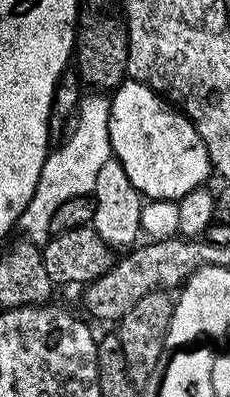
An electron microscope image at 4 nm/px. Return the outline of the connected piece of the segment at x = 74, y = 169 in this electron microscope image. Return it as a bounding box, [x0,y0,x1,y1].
[17,91,112,247]

